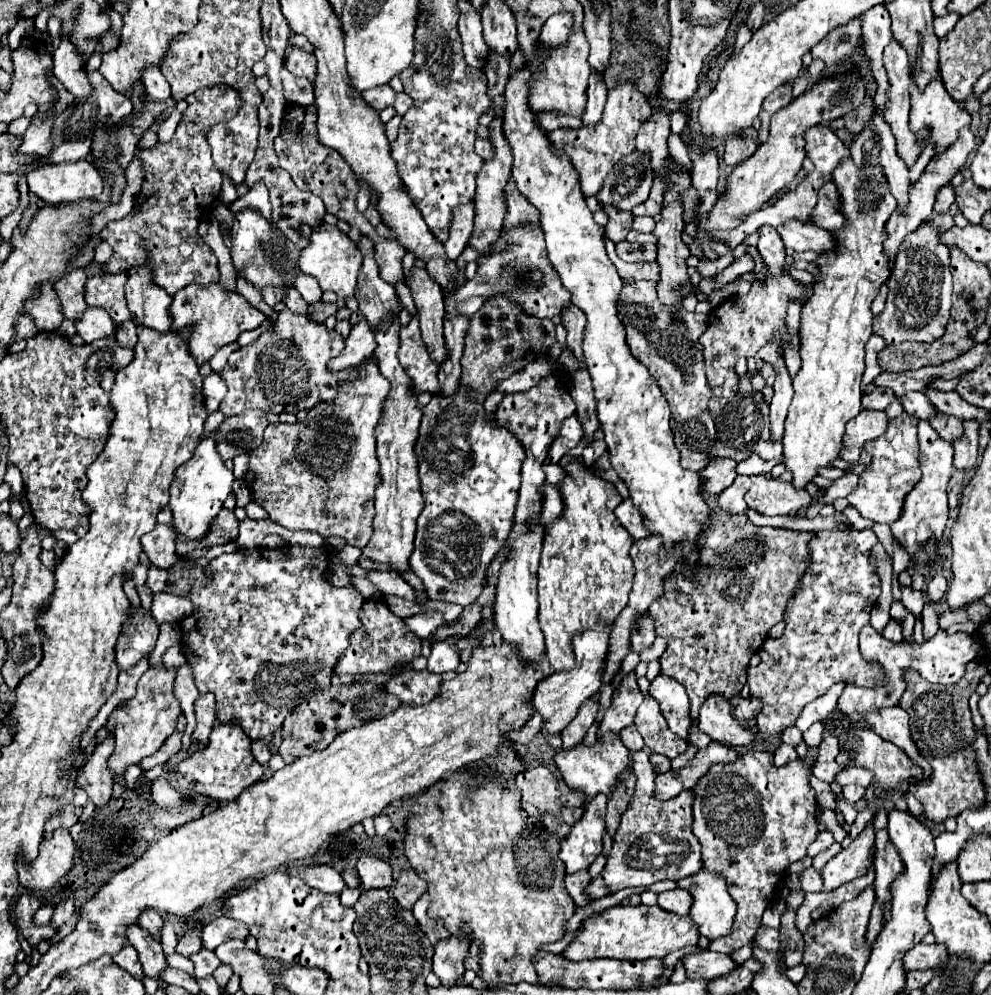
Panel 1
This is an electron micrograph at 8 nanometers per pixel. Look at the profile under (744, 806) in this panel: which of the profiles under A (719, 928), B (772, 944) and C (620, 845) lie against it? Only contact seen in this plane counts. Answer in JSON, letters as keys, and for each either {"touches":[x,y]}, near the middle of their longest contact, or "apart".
{"A":{"touches":[729,895]},"B":{"touches":[756,932]},"C":{"touches":[691,827]}}

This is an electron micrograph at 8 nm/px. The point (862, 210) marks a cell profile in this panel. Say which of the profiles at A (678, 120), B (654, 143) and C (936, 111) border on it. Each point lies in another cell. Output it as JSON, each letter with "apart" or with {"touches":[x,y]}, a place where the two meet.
{"A":"apart","B":"apart","C":"apart"}

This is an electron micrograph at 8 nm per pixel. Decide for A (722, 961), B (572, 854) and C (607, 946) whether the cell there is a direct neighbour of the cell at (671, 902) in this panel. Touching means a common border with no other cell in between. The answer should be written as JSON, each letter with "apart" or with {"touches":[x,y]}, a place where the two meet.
{"A":"apart","B":"apart","C":{"touches":[671,912]}}

